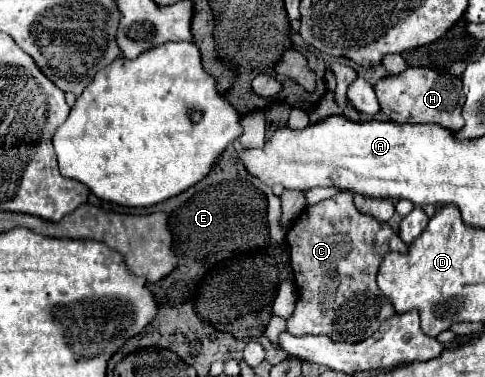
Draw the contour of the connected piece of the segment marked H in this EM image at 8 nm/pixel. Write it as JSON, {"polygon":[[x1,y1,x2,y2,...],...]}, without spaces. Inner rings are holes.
{"polygon":[[408,67,398,75,382,77,376,87,376,97,382,107,382,113,390,121,398,123,436,123,448,127,450,131,462,129,462,81,460,77,444,75,432,69]]}

